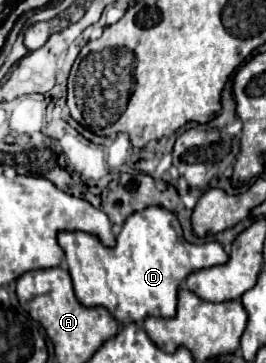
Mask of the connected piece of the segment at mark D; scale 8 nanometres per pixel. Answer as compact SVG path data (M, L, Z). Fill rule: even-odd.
M156 205L132 213L124 221L114 247L102 245L96 235L84 231L60 231L58 243L66 253L78 301L86 307L106 307L120 323L142 323L148 315L174 317L178 287L186 275L204 267L222 265L228 259L216 241L202 245L186 243L176 213Z

